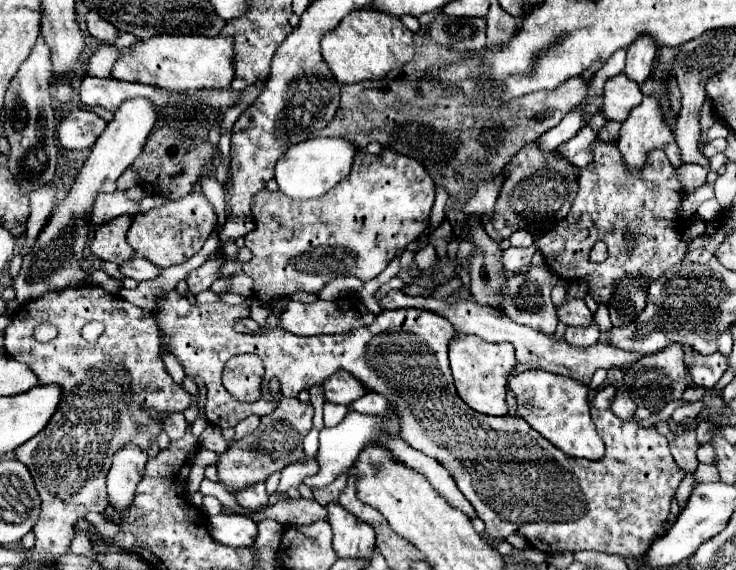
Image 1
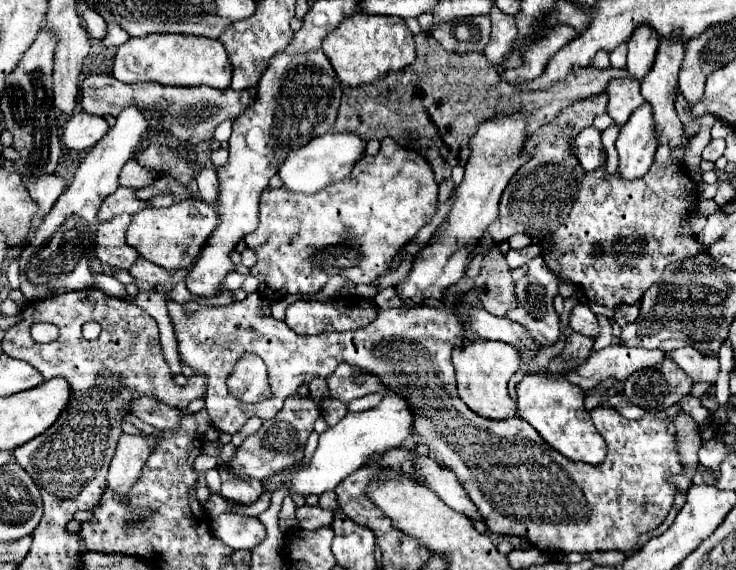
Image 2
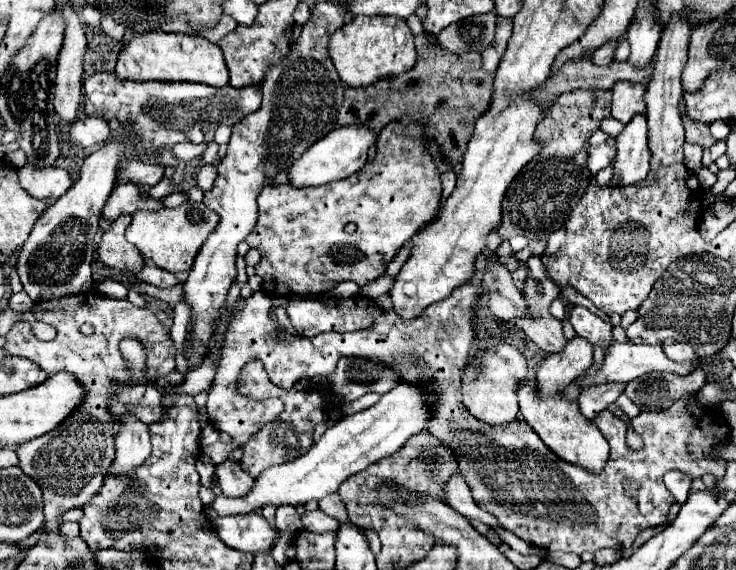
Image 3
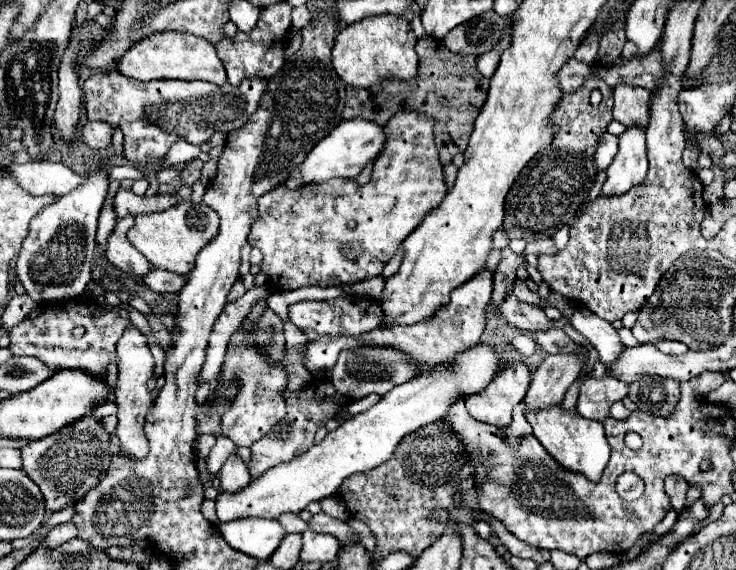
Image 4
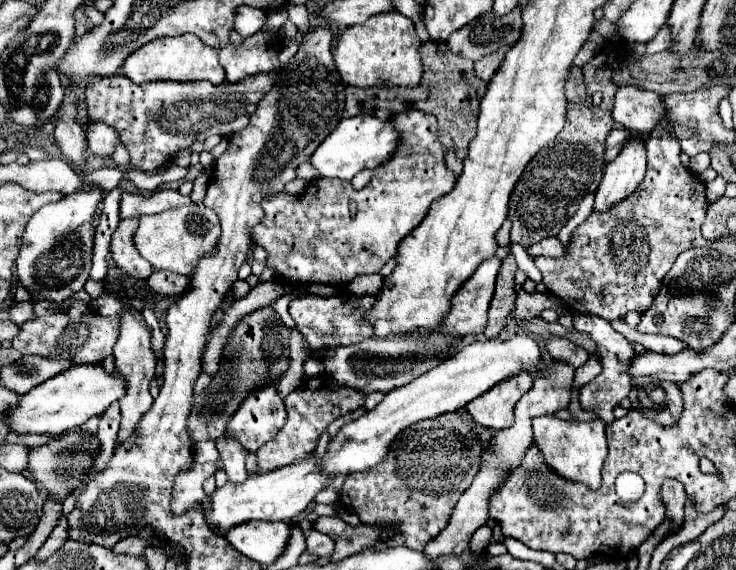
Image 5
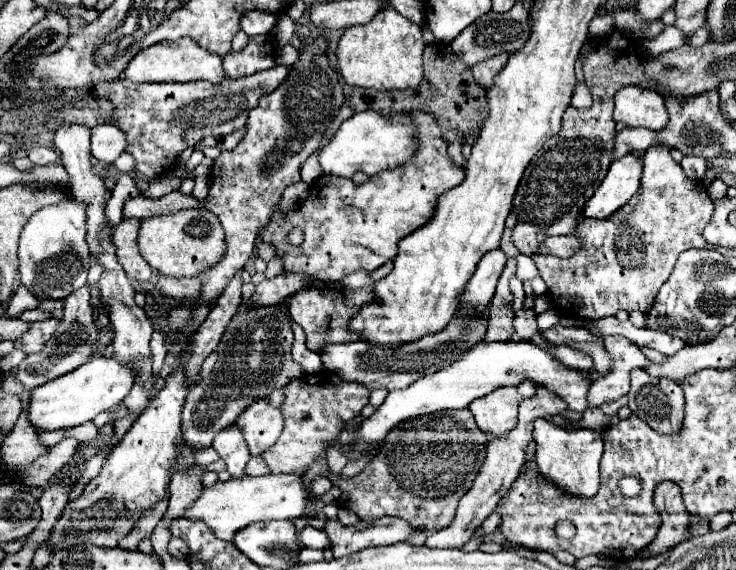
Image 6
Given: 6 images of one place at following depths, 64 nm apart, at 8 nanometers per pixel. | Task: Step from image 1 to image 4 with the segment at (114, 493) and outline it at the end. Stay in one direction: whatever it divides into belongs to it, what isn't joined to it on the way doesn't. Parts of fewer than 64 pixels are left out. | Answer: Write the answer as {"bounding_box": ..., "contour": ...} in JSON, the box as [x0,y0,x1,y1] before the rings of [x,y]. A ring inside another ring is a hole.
{"bounding_box":[116,324,154,458],"contour":[[[130,324],[122,338],[116,344],[118,354],[118,384],[116,384],[116,404],[118,404],[118,430],[116,436],[120,440],[122,452],[144,458],[148,454],[148,440],[144,436],[144,418],[148,414],[148,408],[152,406],[154,398],[148,392],[148,380],[154,376],[154,358],[150,354],[146,336]]]}

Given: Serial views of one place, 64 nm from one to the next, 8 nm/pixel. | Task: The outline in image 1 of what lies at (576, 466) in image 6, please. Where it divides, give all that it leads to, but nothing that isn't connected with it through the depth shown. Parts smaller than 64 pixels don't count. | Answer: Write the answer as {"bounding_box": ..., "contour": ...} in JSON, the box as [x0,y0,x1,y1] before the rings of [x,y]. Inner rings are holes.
{"bounding_box":[508,370,604,460],"contour":[[[530,370],[518,376],[510,376],[508,386],[518,400],[516,416],[524,418],[536,432],[540,432],[564,454],[586,460],[600,460],[604,456],[604,442],[590,418],[588,386],[560,374],[550,374],[546,370]]]}

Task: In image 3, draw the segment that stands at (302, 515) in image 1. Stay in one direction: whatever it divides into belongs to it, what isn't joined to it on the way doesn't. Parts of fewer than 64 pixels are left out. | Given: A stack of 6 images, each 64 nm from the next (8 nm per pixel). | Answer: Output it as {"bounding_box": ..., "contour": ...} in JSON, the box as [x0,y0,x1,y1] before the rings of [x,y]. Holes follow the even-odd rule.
{"bounding_box":[302,510,340,532],"contour":[[[322,510],[306,512],[302,516],[302,522],[304,522],[306,530],[310,530],[310,532],[338,532],[338,528],[340,528],[340,522],[332,516],[326,516]]]}

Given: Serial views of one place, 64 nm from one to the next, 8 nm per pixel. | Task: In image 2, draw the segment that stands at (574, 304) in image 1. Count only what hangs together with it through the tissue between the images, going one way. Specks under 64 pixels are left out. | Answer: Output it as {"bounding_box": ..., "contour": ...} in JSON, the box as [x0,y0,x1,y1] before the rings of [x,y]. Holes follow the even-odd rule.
{"bounding_box":[570,304,600,338],"contour":[[[576,304],[570,312],[570,326],[584,334],[584,336],[592,336],[592,338],[598,338],[600,336],[600,324],[598,324],[598,318],[596,314],[586,306],[586,304]]]}

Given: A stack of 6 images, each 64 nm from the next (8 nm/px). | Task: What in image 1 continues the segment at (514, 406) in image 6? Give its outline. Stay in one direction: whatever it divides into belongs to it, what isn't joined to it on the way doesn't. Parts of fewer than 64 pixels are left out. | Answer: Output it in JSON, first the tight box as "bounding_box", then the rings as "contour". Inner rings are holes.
{"bounding_box":[450,336,516,416],"contour":[[[456,336],[450,342],[450,366],[454,374],[454,384],[458,390],[458,396],[476,412],[488,414],[488,416],[506,416],[506,384],[512,368],[516,366],[514,348],[510,346],[498,346],[492,342],[486,342],[478,336]]]}

